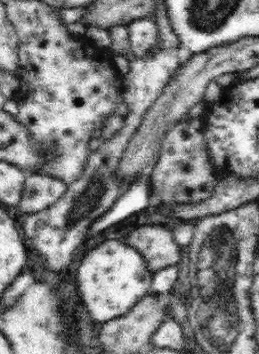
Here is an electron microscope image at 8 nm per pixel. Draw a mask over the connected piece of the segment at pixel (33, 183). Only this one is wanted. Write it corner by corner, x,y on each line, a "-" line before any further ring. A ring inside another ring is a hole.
32,172
25,179
24,195
18,204
25,213
36,213
55,204
67,190
68,185
59,178

